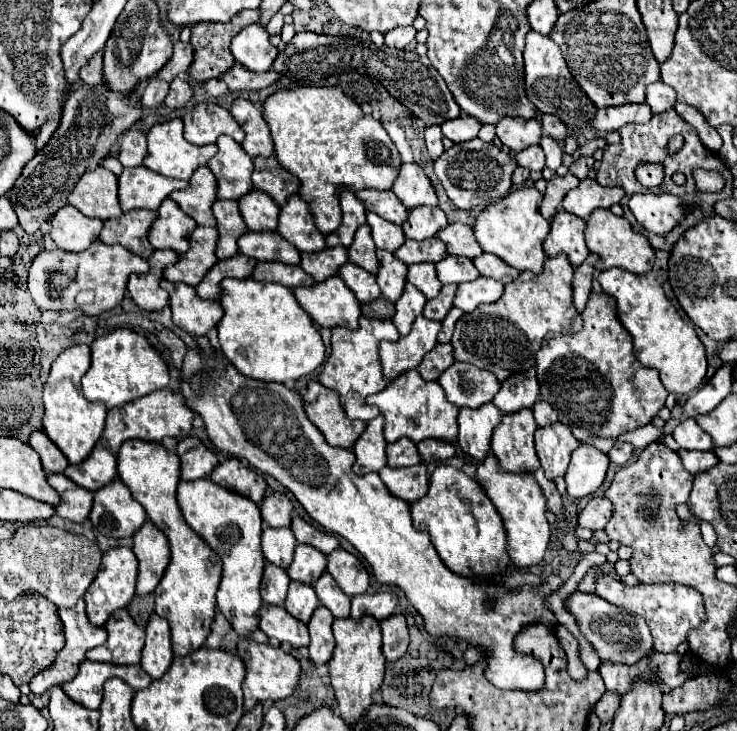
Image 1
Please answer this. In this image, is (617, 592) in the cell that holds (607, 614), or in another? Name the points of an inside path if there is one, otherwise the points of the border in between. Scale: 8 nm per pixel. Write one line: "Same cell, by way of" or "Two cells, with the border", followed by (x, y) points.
Two cells, with the border (596, 593), (605, 601), (617, 607), (625, 608), (625, 611), (630, 611), (633, 615), (643, 617), (649, 626), (649, 631), (653, 638), (653, 648)

